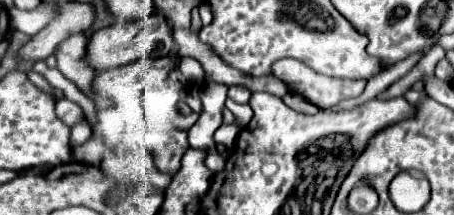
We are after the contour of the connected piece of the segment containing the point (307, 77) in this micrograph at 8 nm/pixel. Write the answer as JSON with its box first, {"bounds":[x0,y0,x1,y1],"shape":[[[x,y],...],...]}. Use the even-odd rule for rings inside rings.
{"bounds":[273,59,365,107],"shape":[[[291,59],[277,61],[273,65],[273,73],[285,83],[291,83],[295,93],[303,95],[317,107],[329,107],[333,103],[339,103],[341,99],[357,97],[365,87],[365,81],[323,77],[307,69],[307,65],[303,65],[301,61],[291,61]]]}

